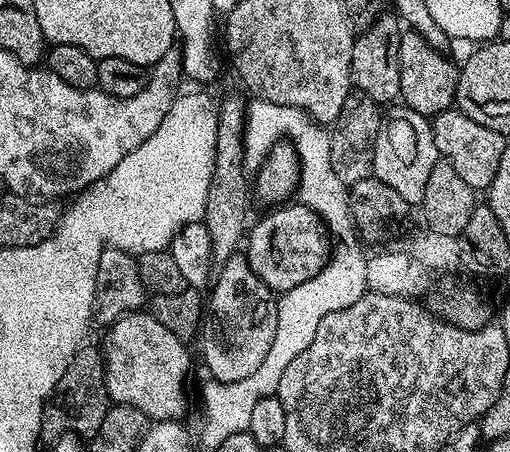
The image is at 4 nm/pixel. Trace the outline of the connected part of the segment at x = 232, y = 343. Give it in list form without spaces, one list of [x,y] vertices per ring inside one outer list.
[[[236,253],[226,261],[226,263],[220,264],[219,271],[221,273],[216,274],[215,282],[212,284],[211,292],[213,296],[208,296],[207,299],[207,330],[204,332],[205,335],[205,367],[210,371],[209,375],[214,380],[219,382],[235,382],[241,381],[245,377],[250,377],[251,373],[255,373],[255,369],[259,369],[259,365],[263,365],[263,357],[267,357],[267,349],[271,349],[271,341],[275,341],[275,329],[277,328],[277,304],[279,302],[278,296],[267,286],[261,278],[249,268],[249,260],[244,254]]]

